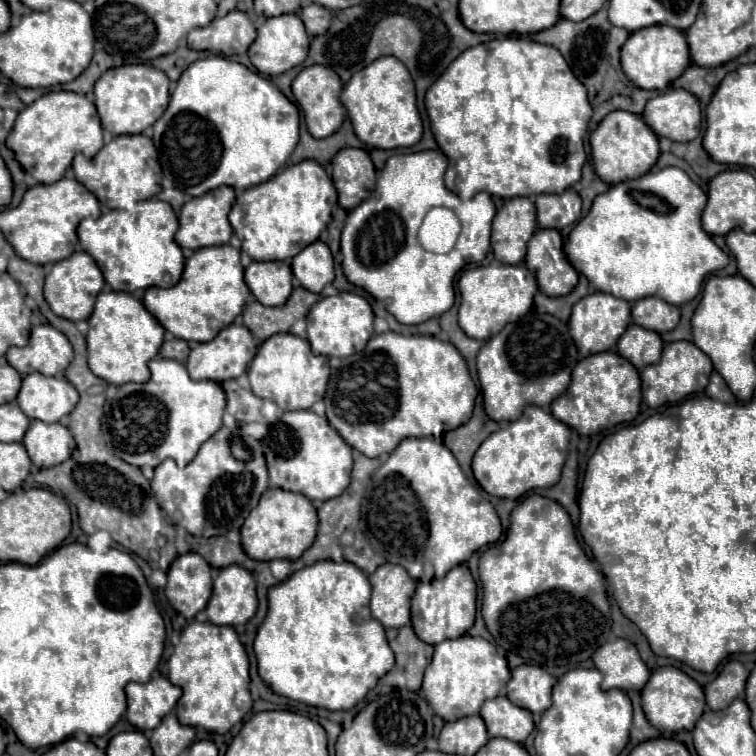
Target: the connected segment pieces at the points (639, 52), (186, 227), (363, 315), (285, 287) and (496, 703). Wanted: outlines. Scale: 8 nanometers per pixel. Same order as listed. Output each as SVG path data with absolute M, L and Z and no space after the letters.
M655 24L653 28L641 28L641 32L633 32L621 48L623 72L635 86L643 90L667 88L673 80L677 80L685 72L689 64L691 60L689 60L689 48L687 48L685 34L665 24Z
M219 186L199 198L191 198L183 208L181 208L181 216L179 216L179 230L175 234L175 242L181 248L189 248L189 250L197 250L197 248L205 248L205 246L221 246L227 244L233 230L231 224L227 220L229 212L231 212L231 202L235 200L235 192L229 186Z
M339 292L335 296L321 298L317 304L313 304L313 308L307 314L307 340L315 354L345 358L345 356L351 356L353 352L361 352L361 348L365 348L371 336L373 336L373 310L363 296L357 296L353 292Z
M251 262L245 282L265 306L281 306L293 292L293 272L287 262Z
M497 696L481 706L481 718L491 736L523 742L535 728L533 714L527 708L515 706L507 696Z

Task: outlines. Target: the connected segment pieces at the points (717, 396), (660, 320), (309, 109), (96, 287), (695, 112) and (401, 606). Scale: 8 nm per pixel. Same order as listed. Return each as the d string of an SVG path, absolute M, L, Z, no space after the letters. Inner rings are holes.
M713 372L711 376L709 376L709 386L705 388L705 394L709 396L709 398L713 398L713 400L721 400L721 402L735 402L735 396L729 392L729 388L727 388L727 384L725 384L725 380L721 378L721 374L719 372Z
M655 296L641 298L639 302L635 302L631 316L635 324L659 334L669 332L679 324L679 308Z
M313 64L301 70L299 76L293 80L293 96L305 114L305 122L313 138L327 138L341 126L345 118L345 108L339 102L341 86L343 86L341 78L331 68L321 66L321 64Z
M73 252L69 258L55 262L51 272L45 276L45 300L51 310L67 320L87 320L93 312L95 298L101 292L105 280L95 260L87 252Z
M671 88L647 102L643 120L657 136L691 142L701 132L701 106L691 92Z
M381 564L371 576L371 616L385 628L401 628L411 624L409 606L415 592L415 580L405 568L395 564Z

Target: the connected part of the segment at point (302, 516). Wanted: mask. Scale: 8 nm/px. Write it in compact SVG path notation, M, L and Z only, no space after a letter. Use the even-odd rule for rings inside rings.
M281 488L267 490L257 508L245 518L241 526L241 542L243 550L253 560L275 560L287 558L297 560L303 556L307 548L315 542L317 536L317 512L307 496L297 492L287 492Z

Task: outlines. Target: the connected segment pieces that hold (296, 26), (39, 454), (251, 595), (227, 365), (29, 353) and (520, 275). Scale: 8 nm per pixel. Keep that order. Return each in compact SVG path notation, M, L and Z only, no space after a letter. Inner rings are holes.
M283 14L277 18L267 18L265 24L257 30L255 42L249 46L251 64L265 76L277 76L299 66L307 58L307 52L309 52L309 36L297 14Z
M33 420L23 438L23 446L37 468L51 468L69 460L71 452L75 450L75 440L71 432L59 422L47 424Z
M227 566L213 580L213 596L207 604L207 618L213 624L237 626L255 616L257 594L255 578L243 566Z
M231 324L229 328L223 328L213 340L201 342L189 352L187 370L189 370L193 380L223 382L223 380L229 380L229 378L239 378L247 370L255 352L257 352L257 342L251 336L249 328L245 328L241 324Z
M51 324L33 326L31 340L23 348L9 348L7 362L23 376L41 372L43 376L61 376L73 360L73 348L65 334Z
M491 264L491 266L475 266L461 272L459 278L461 290L461 306L459 306L459 326L469 338L489 340L505 328L505 324L519 320L533 306L533 296L537 292L537 280L525 268L525 264Z

